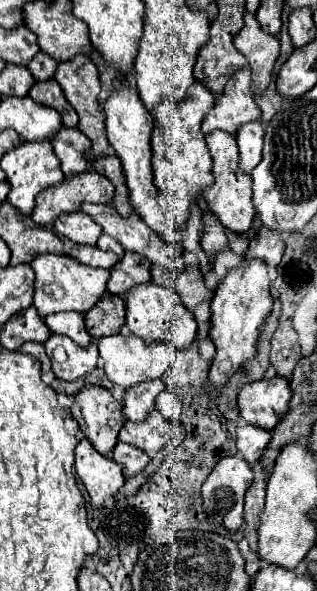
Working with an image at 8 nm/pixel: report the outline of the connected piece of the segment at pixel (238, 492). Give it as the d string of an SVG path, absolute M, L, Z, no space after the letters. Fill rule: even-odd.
M226 456L222 458L208 480L202 486L202 498L204 498L204 510L208 512L210 520L216 524L222 524L228 530L238 530L244 522L244 494L248 486L252 484L252 468L244 458L238 456Z

